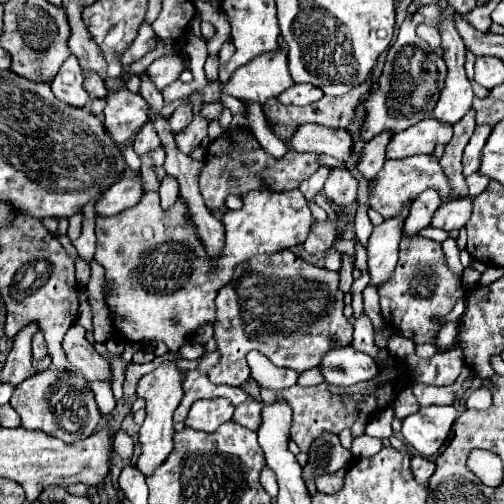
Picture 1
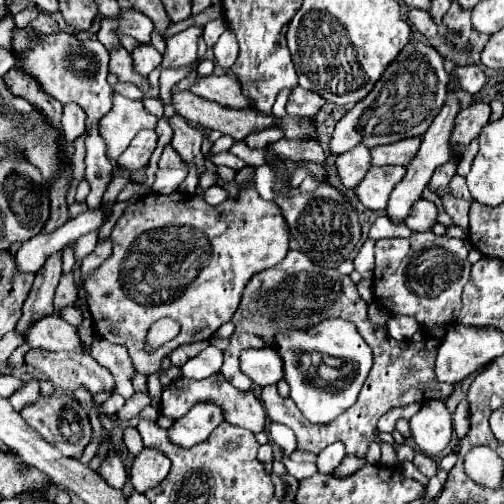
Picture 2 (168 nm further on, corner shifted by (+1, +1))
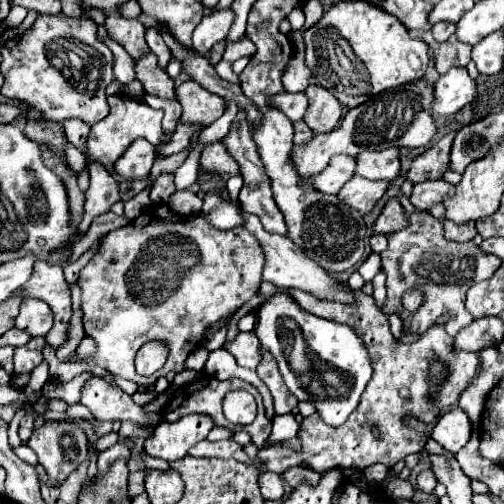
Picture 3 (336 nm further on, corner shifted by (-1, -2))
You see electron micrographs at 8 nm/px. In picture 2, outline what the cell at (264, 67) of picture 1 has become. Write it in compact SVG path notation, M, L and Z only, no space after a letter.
M230 74L198 78L190 86L190 92L224 108L248 108L248 100L244 100L240 86L236 84L236 80L232 80Z

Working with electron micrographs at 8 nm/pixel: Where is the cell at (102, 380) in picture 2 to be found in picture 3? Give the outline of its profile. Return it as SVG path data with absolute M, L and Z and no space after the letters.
M92 375L84 381L80 391L80 403L86 405L96 419L102 421L132 421L138 427L148 427L144 421L144 411L136 405L128 393L118 385L110 385L104 377Z

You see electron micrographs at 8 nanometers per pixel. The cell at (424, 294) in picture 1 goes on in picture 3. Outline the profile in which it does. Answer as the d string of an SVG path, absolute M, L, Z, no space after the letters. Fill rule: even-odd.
M410 213L410 225L402 231L388 235L388 249L380 253L382 257L382 269L386 273L386 303L382 311L386 315L398 313L406 329L410 333L422 335L434 323L438 323L440 317L446 317L444 329L448 335L456 335L458 329L472 323L472 315L466 311L466 291L472 285L472 281L488 279L500 265L500 259L488 253L482 253L474 241L468 243L454 243L444 237L444 227L438 219L434 219L430 213ZM408 287L416 287L424 295L424 303L418 311L410 313L402 307L402 295L408 291Z

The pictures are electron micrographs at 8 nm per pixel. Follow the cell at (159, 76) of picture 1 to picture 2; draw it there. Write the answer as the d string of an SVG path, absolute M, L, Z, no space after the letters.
M190 26L188 30L168 38L168 48L162 56L162 68L180 68L194 62L198 58L198 40L202 32L202 26Z

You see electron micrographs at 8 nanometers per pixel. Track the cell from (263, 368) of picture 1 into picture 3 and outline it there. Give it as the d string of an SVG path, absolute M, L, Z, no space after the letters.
M238 333L238 337L226 345L226 349L236 357L236 363L240 367L248 367L252 371L258 369L258 363L262 363L262 351L258 337L250 333Z

